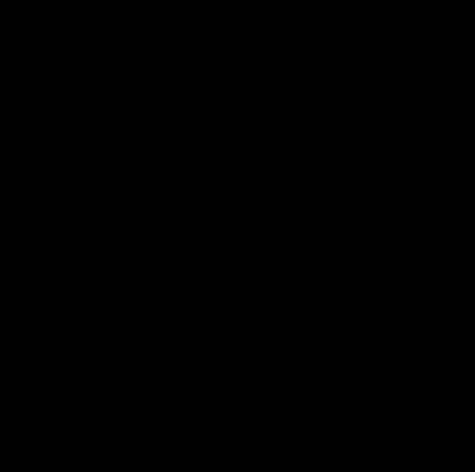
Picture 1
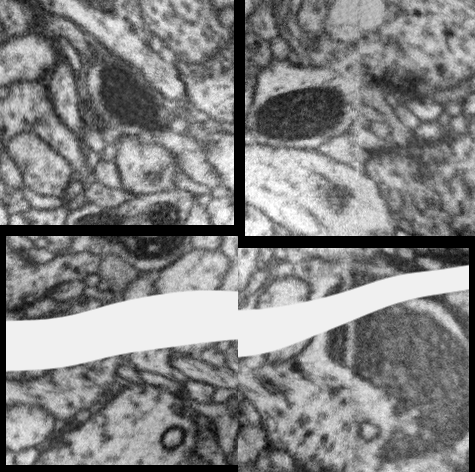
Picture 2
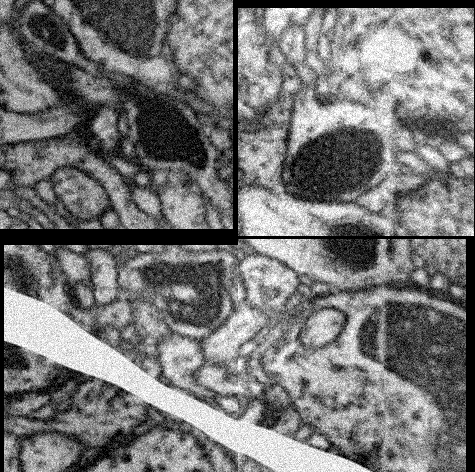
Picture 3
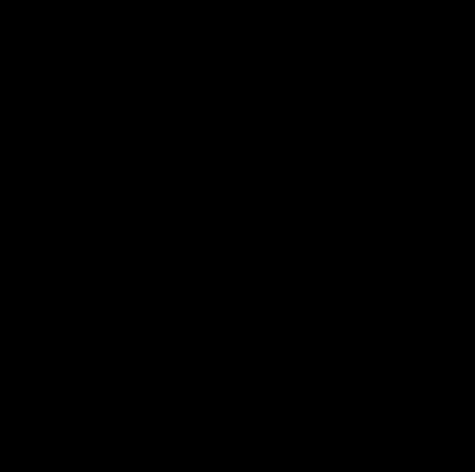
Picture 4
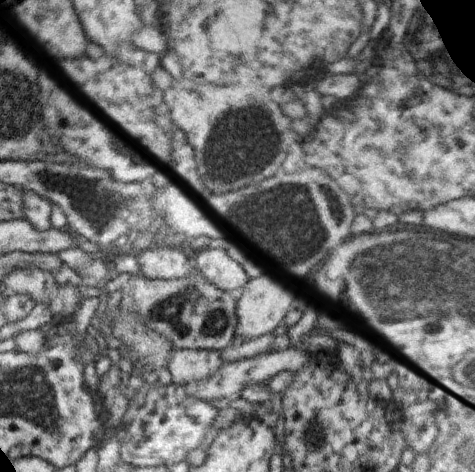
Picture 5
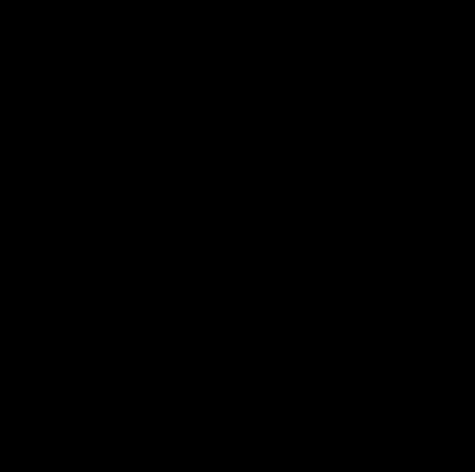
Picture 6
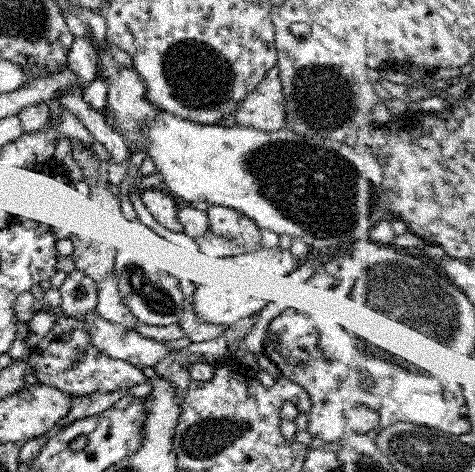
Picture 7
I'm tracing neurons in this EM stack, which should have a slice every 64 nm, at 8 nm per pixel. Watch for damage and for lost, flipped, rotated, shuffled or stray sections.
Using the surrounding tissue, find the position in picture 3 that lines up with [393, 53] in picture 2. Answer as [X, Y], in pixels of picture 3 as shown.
[425, 97]

